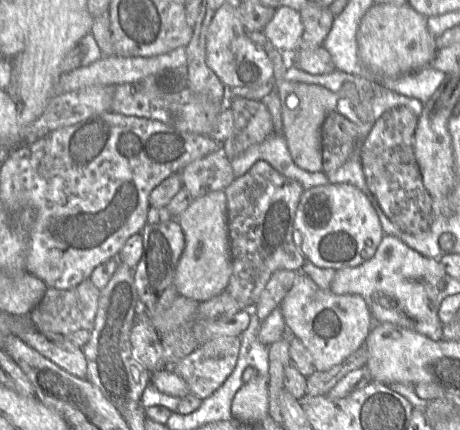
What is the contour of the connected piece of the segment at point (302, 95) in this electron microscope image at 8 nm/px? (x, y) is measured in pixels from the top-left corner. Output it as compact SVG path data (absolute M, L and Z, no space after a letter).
M248 32L248 35L263 47L273 64L273 81L281 101L284 136L292 160L308 172L322 171L322 126L326 117L336 110L337 95L321 85L288 81L286 71L290 56L276 49L263 32Z

